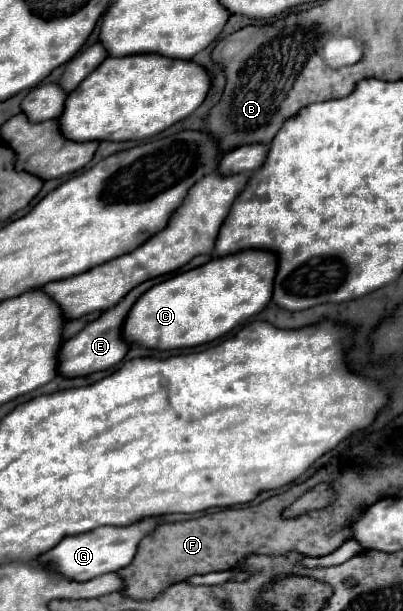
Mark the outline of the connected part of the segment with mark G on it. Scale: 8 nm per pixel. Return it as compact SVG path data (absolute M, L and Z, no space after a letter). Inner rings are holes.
M147 517L147 519L141 519L127 527L99 527L89 533L65 537L59 545L55 545L47 553L43 553L39 559L43 565L53 565L57 573L61 573L69 579L77 579L77 581L93 579L97 575L103 575L109 571L119 571L131 563L139 541L155 531L157 521L159 521L157 517Z

